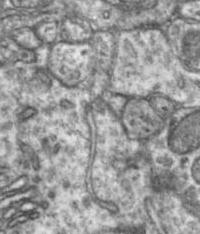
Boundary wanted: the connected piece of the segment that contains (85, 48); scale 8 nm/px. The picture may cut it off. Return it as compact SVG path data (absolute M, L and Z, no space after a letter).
M89 41L51 44L46 67L66 86L83 85L95 71L95 51Z

